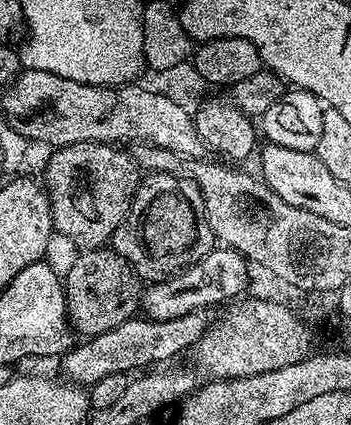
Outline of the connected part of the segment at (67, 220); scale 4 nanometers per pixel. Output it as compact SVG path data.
M80 141L72 145L60 146L50 153L52 155L45 168L43 184L46 192L49 193L54 231L73 239L78 247L98 249L106 245L121 224L137 192L141 169L126 149L125 151L117 149L121 148L108 143Z

